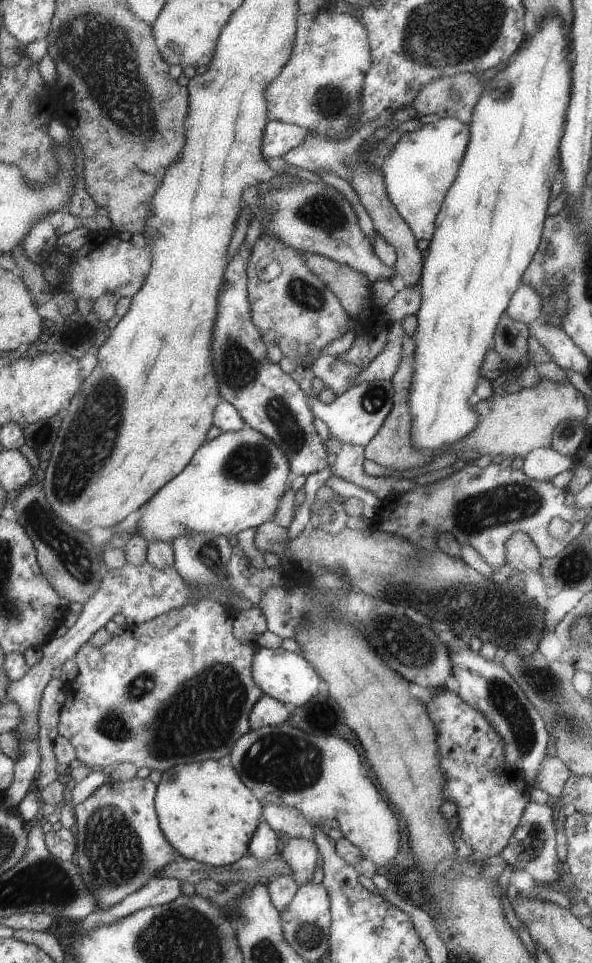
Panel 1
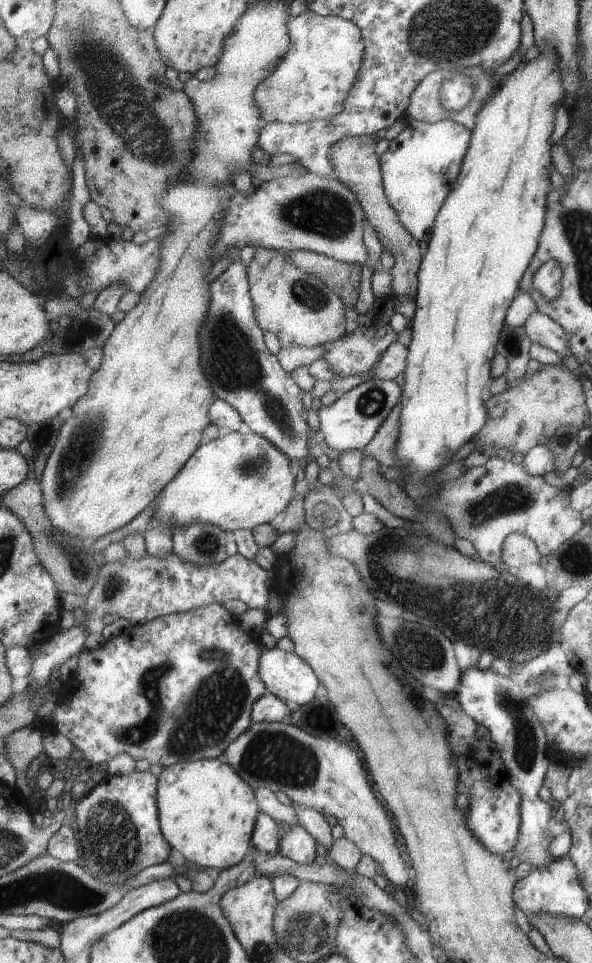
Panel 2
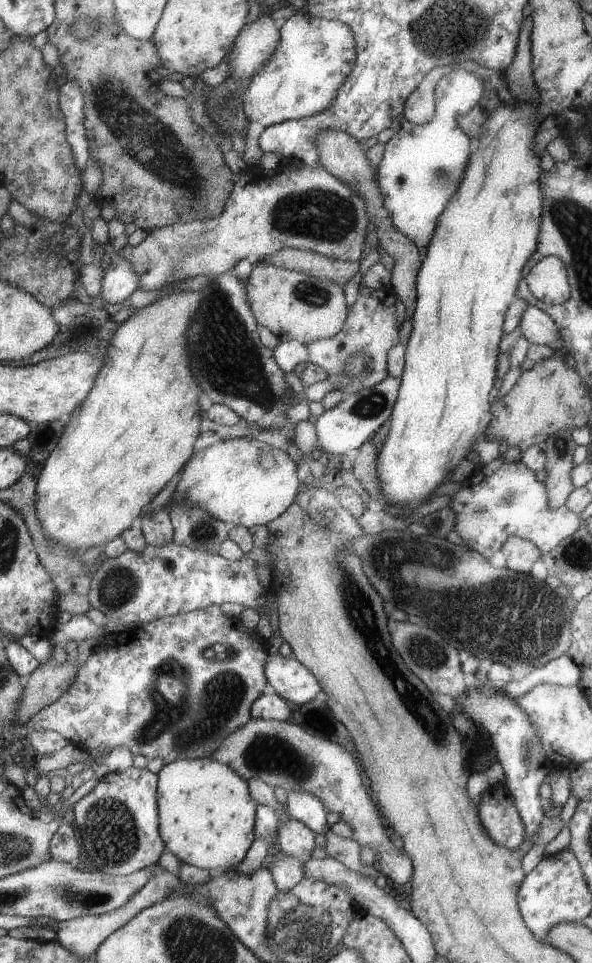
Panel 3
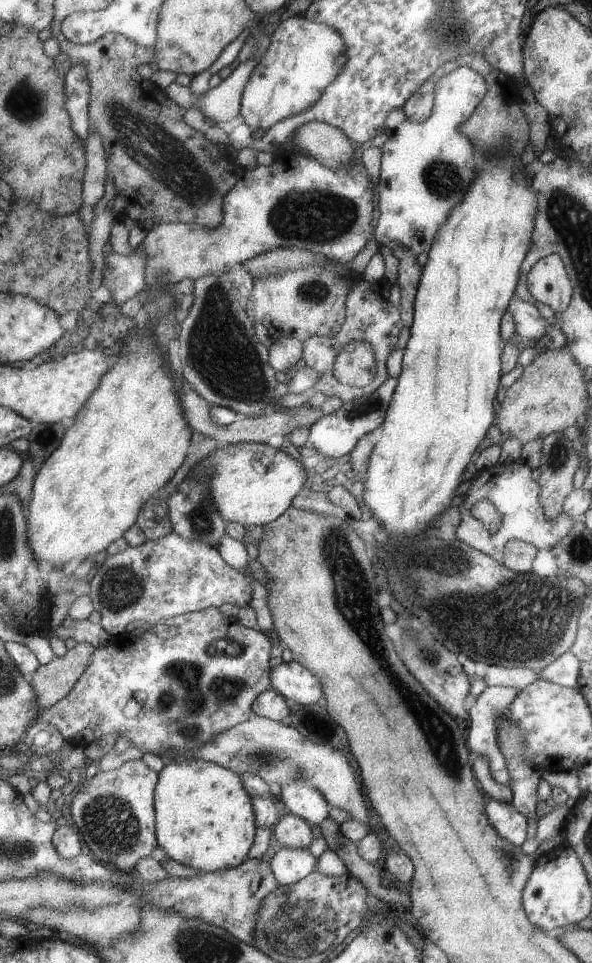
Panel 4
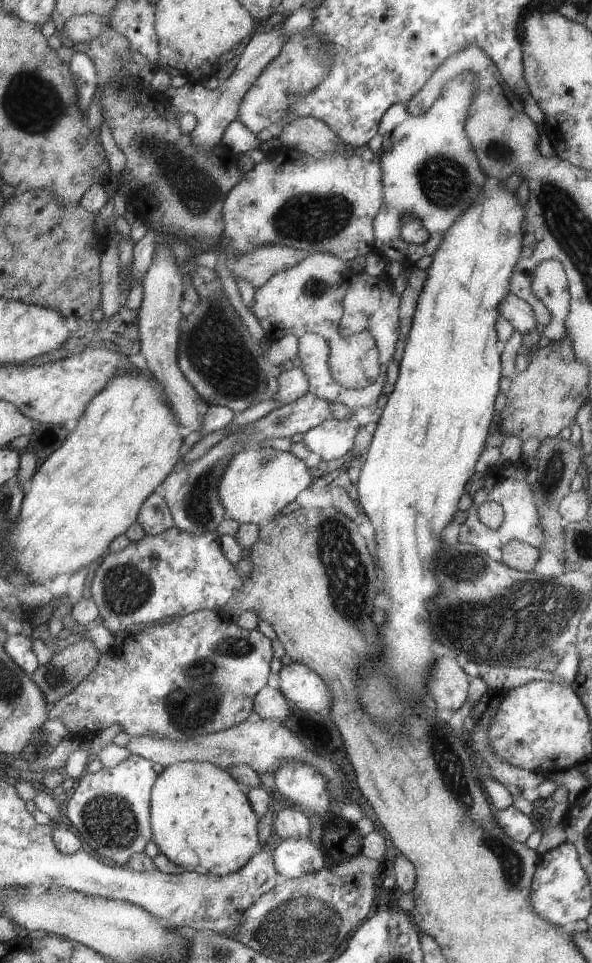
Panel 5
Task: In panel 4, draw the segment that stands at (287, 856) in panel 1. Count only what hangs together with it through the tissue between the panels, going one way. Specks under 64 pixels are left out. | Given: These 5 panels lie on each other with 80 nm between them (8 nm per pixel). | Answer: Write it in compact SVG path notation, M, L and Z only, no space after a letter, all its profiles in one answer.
M285 810L273 829L274 835L283 847L307 850L315 840L311 823Z

